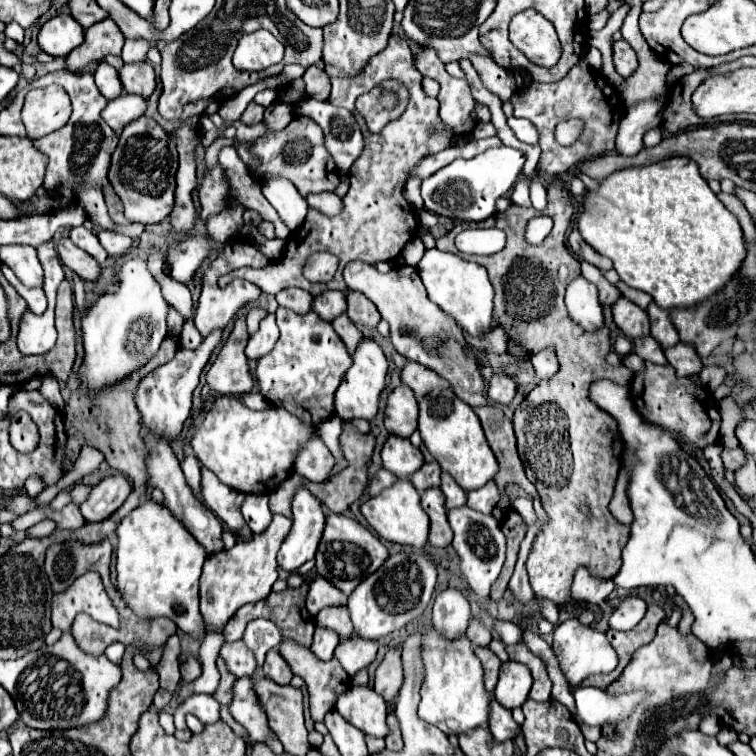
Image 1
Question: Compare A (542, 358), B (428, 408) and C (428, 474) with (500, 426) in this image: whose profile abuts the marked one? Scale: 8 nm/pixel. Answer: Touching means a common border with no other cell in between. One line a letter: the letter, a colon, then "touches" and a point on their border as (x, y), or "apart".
A: apart
B: touches (487, 442)
C: apart

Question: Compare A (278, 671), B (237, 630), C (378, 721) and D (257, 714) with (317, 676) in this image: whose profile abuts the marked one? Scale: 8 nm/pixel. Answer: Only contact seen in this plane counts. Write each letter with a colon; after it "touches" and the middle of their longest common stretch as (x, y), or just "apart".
A: touches (285, 661)
B: touches (296, 641)
C: touches (338, 694)
D: apart

